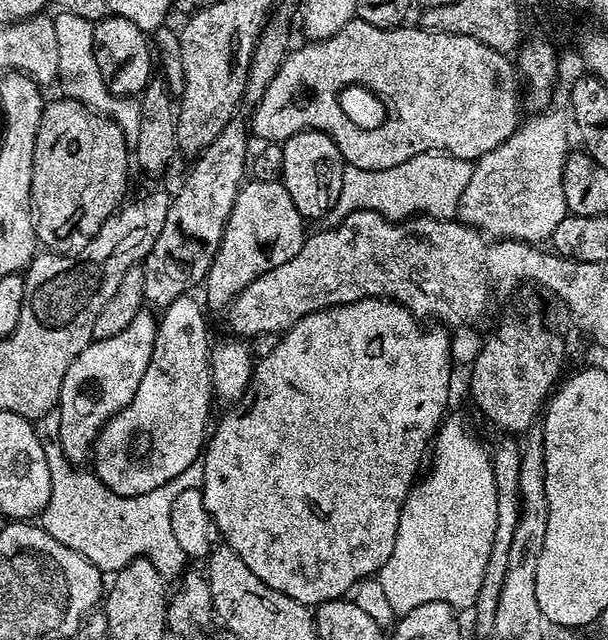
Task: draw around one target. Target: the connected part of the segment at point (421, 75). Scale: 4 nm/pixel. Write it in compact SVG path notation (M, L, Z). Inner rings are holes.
M355 17L351 19L348 25L344 25L344 29L340 29L340 33L336 33L332 38L309 42L306 45L308 47L302 47L299 51L297 49L291 50L287 54L286 60L283 61L282 68L276 73L276 77L272 77L264 97L253 108L254 120L249 120L248 123L253 138L255 135L258 139L266 139L262 141L267 144L281 145L301 131L322 131L326 135L330 135L332 141L336 141L336 149L340 149L340 153L347 164L355 166L356 169L364 170L392 169L393 166L403 165L418 154L430 152L446 152L452 157L477 161L480 157L484 157L484 153L492 153L492 149L504 145L504 141L508 141L518 131L524 119L524 114L522 115L522 111L524 112L524 95L520 90L520 76L515 64L511 60L509 63L506 60L509 58L503 52L496 50L495 47L484 45L472 37L427 31L421 25L410 26L399 25L393 29L377 27L376 25L368 25L363 19Z

